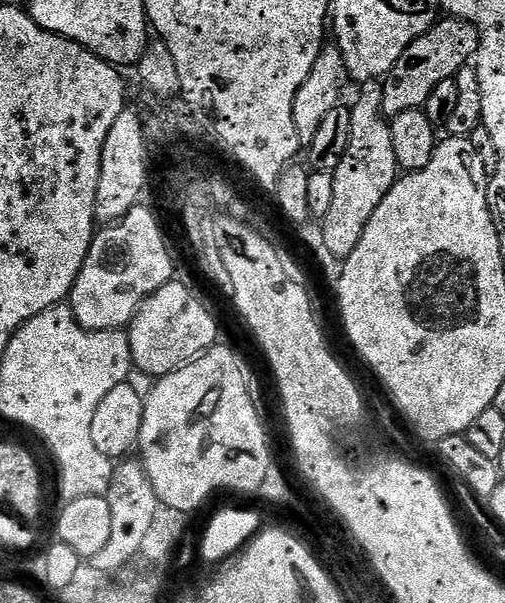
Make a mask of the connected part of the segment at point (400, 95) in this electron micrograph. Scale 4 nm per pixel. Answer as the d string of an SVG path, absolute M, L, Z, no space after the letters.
M454 17L440 18L421 37L405 49L401 61L391 70L389 78L382 84L383 114L394 117L424 106L437 85L446 78L455 78L459 71L468 66L479 52L479 30L472 23Z

